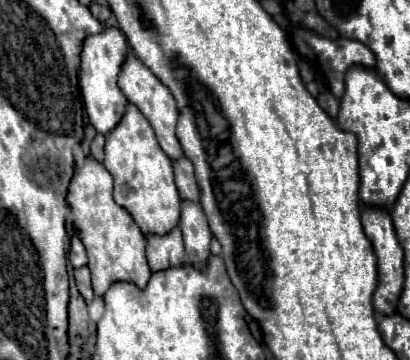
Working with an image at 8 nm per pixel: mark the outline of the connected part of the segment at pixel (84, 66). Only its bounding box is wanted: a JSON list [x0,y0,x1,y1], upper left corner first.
[81,29,127,135]

